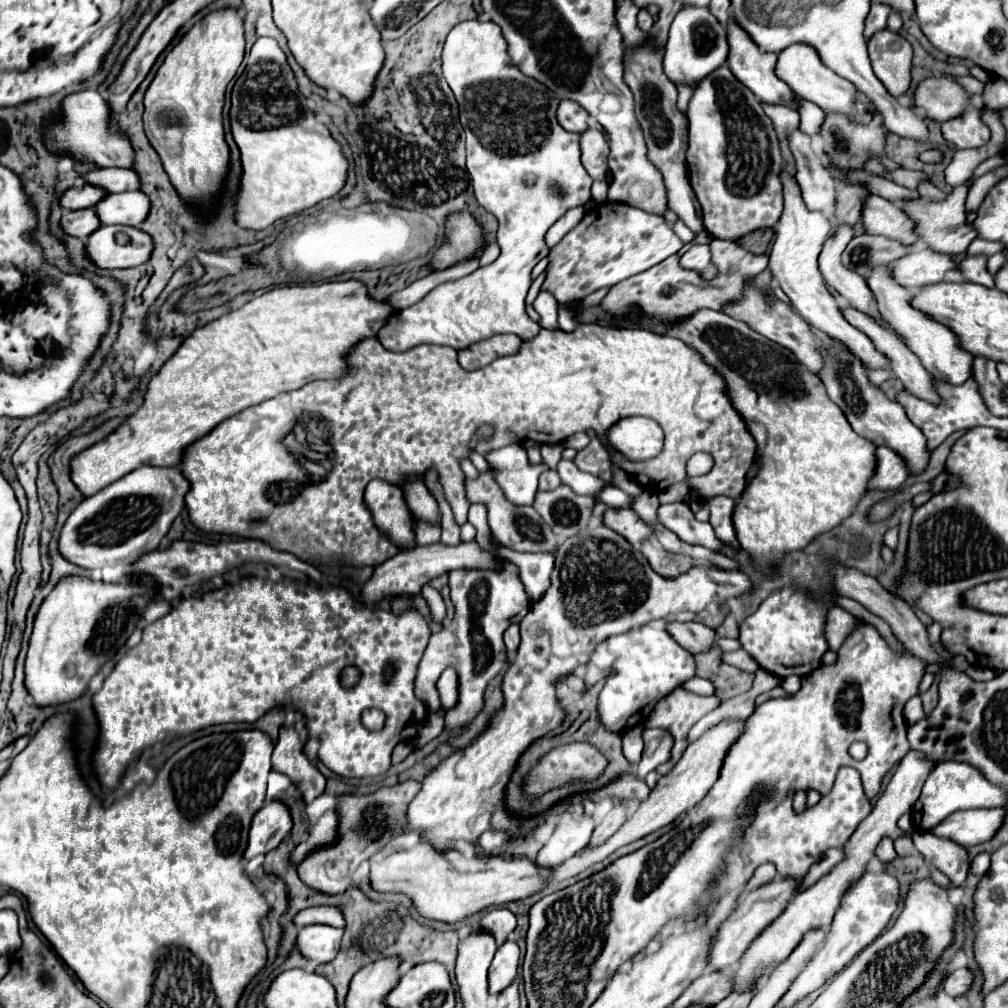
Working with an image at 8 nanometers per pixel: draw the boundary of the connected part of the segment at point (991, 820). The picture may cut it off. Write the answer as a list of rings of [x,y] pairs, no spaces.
[[[1004,808],[992,810],[972,810],[972,812],[954,812],[952,816],[944,818],[930,834],[952,840],[962,844],[964,848],[990,840],[996,830],[1000,828],[1004,818]]]

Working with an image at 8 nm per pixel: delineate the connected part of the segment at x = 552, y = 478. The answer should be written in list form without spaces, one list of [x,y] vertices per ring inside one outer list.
[[[546,472],[546,474],[540,476],[540,486],[538,486],[538,490],[540,490],[540,492],[556,490],[560,484],[562,484],[562,482],[560,482],[560,476],[558,476],[556,472],[550,472],[550,474]]]

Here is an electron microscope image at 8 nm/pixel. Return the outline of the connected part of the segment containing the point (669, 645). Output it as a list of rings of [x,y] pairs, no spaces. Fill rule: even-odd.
[[[646,624],[626,634],[612,636],[608,640],[608,650],[616,652],[618,658],[612,666],[612,676],[600,692],[598,712],[602,724],[612,732],[624,732],[636,724],[644,724],[658,700],[696,676],[694,654],[676,644],[664,628]]]

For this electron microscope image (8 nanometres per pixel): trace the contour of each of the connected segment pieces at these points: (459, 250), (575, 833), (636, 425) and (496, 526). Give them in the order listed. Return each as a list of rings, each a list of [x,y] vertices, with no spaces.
[[[468,212],[452,214],[446,226],[448,226],[448,242],[434,254],[432,260],[432,266],[436,270],[444,270],[460,260],[472,258],[476,248],[482,244],[482,230]]]
[[[564,812],[560,816],[560,822],[550,836],[550,840],[544,844],[544,848],[538,852],[538,860],[542,866],[556,866],[564,858],[574,856],[580,848],[584,848],[590,842],[594,830],[594,818],[590,814],[582,814],[582,818],[576,818],[570,812]]]
[[[634,416],[614,424],[608,430],[608,440],[630,460],[648,460],[660,452],[664,444],[664,434],[654,420]]]
[[[482,472],[478,480],[466,480],[466,492],[470,502],[482,502],[488,506],[488,526],[496,540],[500,540],[504,546],[516,550],[516,552],[556,552],[558,542],[552,528],[540,518],[540,514],[534,508],[520,508],[514,504],[508,504],[504,494],[500,492],[500,486],[494,482],[492,474]]]

